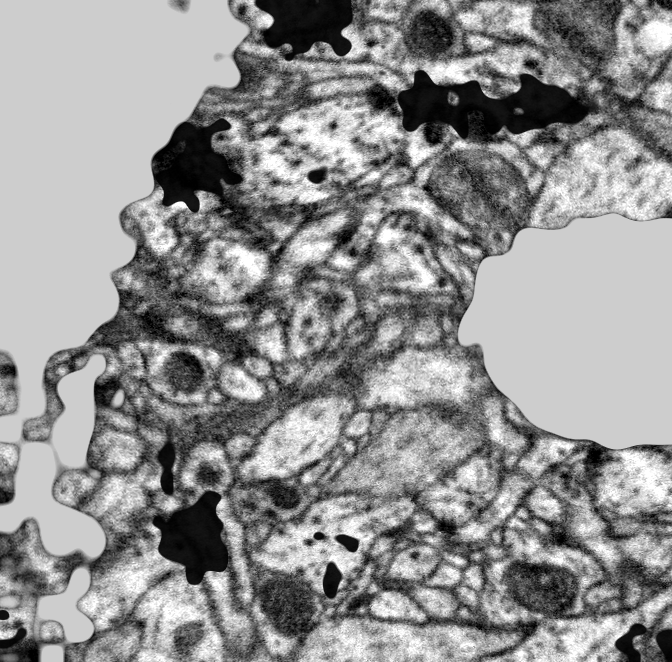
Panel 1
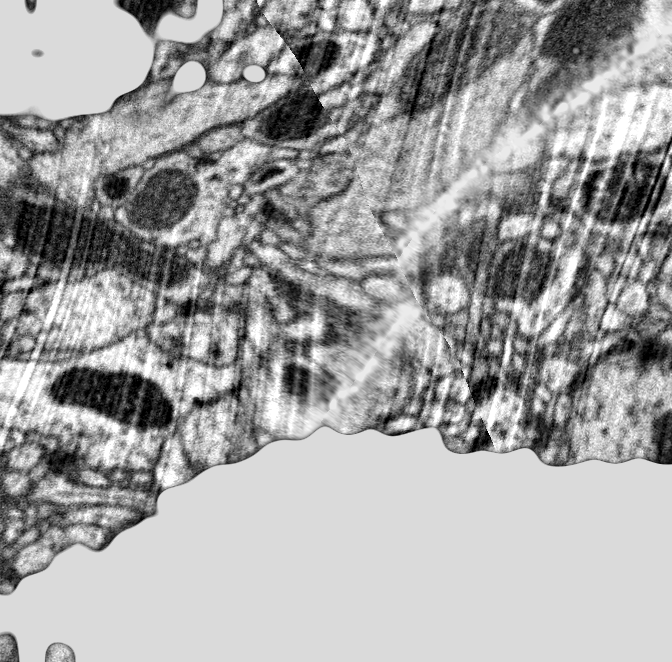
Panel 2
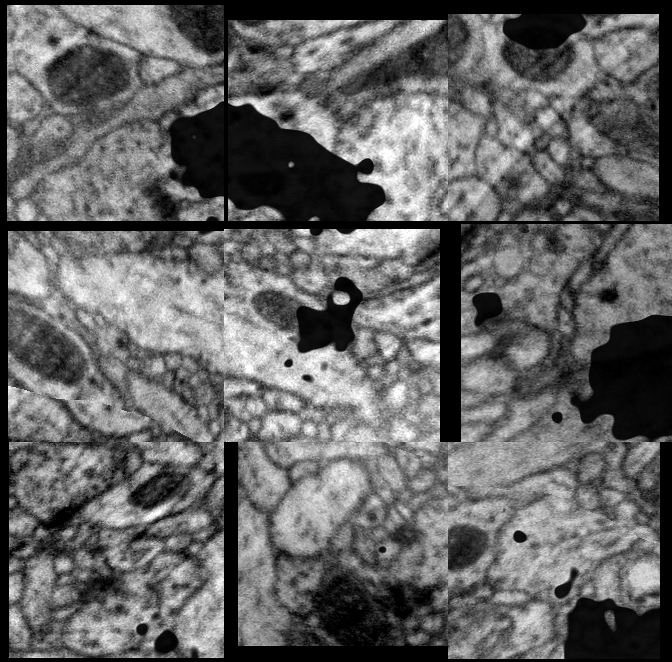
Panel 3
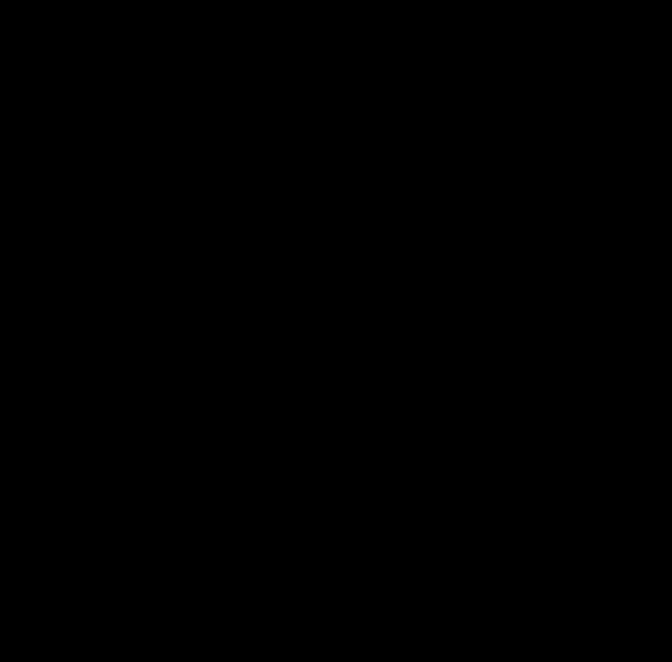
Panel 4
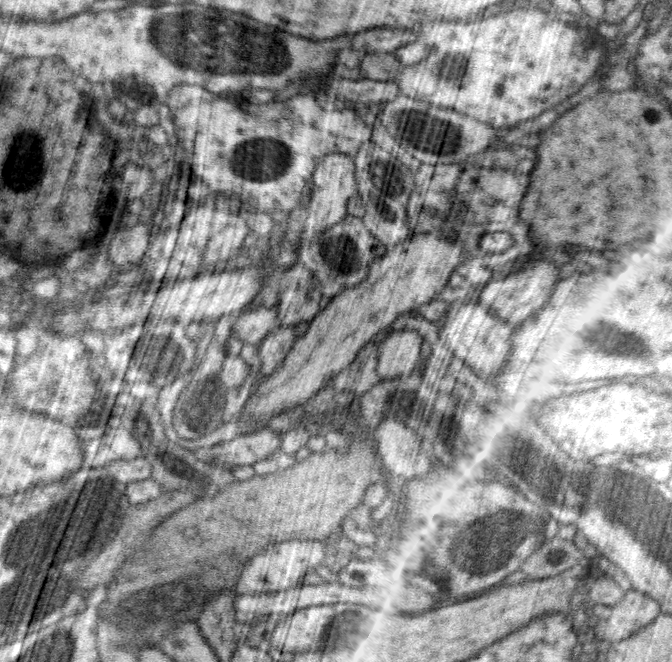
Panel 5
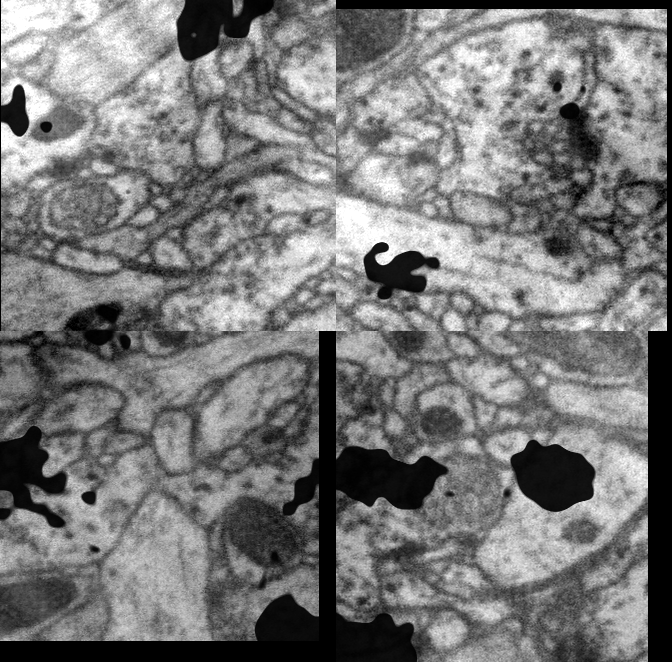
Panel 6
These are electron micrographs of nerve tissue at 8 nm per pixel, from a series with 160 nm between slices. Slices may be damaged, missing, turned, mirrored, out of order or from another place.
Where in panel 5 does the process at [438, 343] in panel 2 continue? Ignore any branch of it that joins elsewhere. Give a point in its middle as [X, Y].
[276, 349]

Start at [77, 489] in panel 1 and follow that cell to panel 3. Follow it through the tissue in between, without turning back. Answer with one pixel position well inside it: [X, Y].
[132, 554]

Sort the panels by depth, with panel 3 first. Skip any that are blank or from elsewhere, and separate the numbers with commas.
3, 6, 1, 5, 2

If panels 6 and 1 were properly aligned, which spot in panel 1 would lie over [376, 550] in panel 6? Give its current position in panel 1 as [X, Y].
[400, 232]

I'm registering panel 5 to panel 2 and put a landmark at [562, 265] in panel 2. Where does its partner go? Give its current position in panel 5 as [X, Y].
[119, 350]

